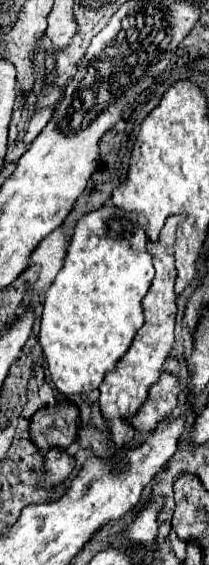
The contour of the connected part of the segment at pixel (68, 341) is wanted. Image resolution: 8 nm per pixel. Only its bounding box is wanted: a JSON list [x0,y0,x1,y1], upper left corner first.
[38,206,154,396]

